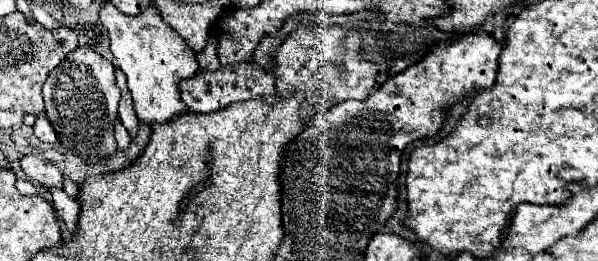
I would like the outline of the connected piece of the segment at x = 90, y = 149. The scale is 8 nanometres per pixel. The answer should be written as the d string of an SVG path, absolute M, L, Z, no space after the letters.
M87 46L71 52L61 66L51 70L43 84L45 116L55 128L59 142L89 166L105 164L117 150L113 128L119 120L119 96L113 64Z

